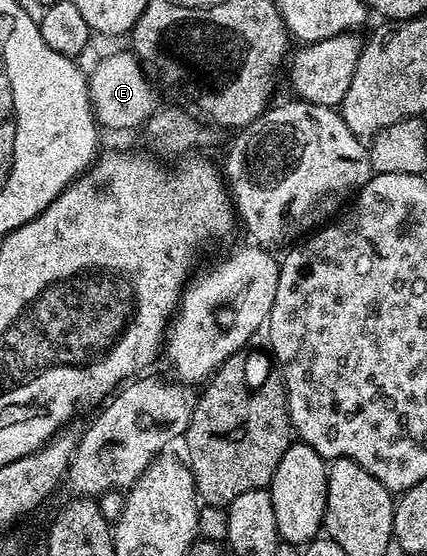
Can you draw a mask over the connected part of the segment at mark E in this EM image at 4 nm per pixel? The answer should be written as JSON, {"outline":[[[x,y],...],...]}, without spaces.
{"outline":[[[131,50],[116,51],[108,55],[87,76],[88,92],[92,94],[92,102],[96,118],[101,128],[109,127],[112,131],[128,131],[131,127],[143,128],[144,123],[158,110],[156,91],[150,80],[144,76],[145,68],[140,59]]]}

